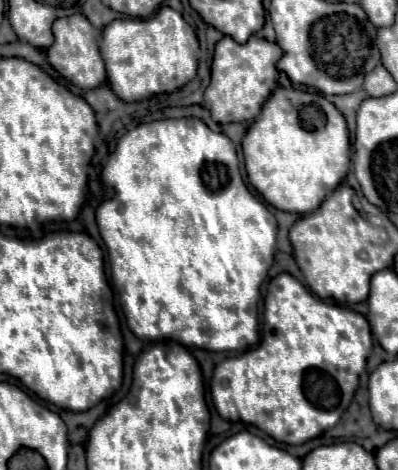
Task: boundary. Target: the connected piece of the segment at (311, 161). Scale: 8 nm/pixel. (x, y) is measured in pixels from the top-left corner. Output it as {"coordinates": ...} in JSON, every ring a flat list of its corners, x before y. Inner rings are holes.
{"coordinates":[[277,88,243,138,247,180,275,208,307,214,339,186,349,170,349,132,343,114,321,94]]}

